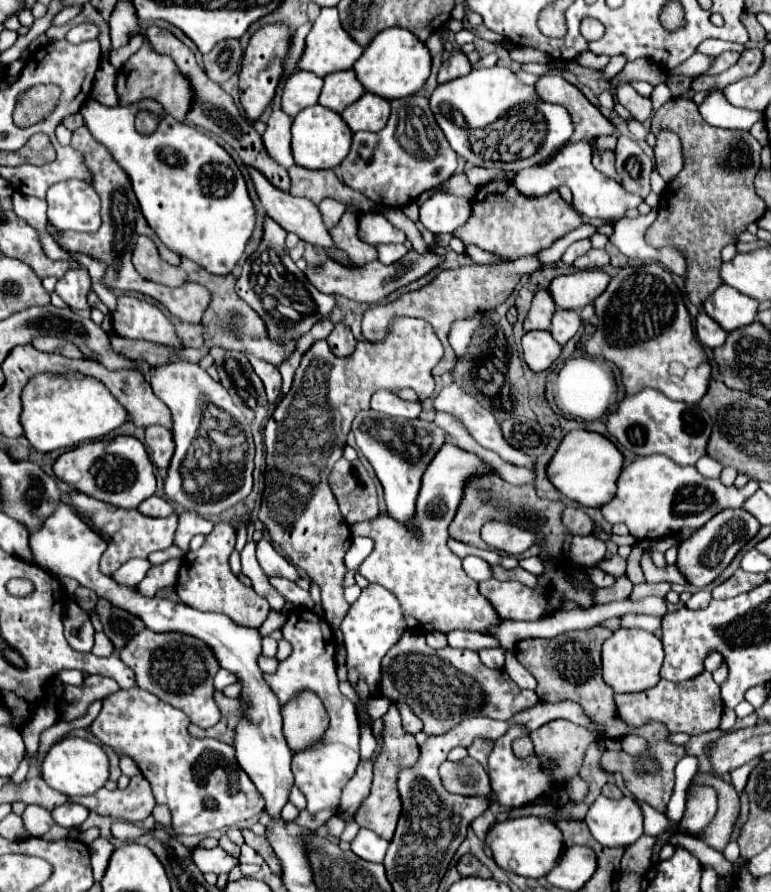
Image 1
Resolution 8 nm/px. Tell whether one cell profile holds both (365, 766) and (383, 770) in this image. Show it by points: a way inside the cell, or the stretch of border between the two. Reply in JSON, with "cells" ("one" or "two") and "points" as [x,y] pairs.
{"cells":"two","points":[[353,818],[362,806],[364,799],[370,794],[373,765]]}

